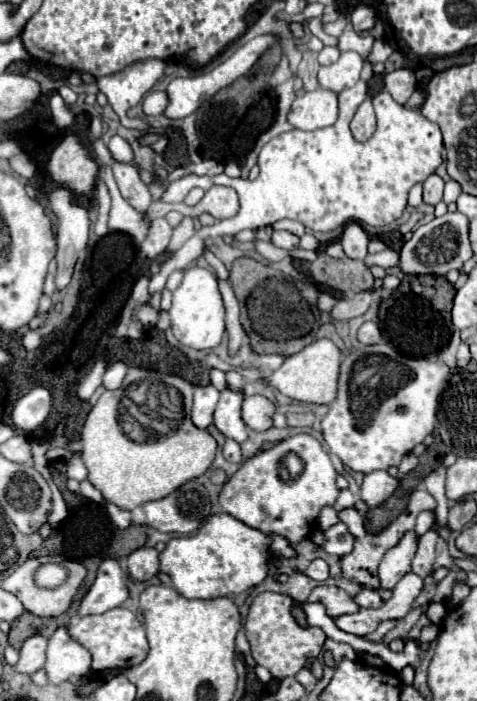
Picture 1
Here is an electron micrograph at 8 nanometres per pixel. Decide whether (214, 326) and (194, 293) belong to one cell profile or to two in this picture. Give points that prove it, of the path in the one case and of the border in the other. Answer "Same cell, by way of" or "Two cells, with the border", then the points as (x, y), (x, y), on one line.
Same cell, by way of (214, 319)

